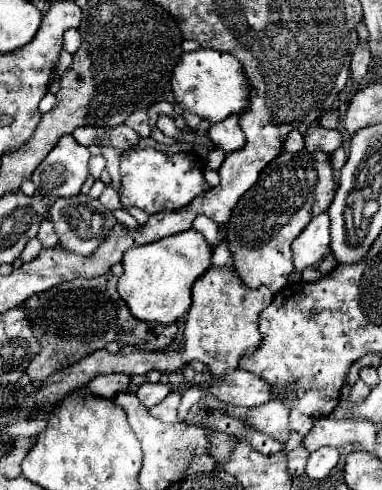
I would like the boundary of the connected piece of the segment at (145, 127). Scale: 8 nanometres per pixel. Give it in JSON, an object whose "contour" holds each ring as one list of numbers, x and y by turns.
{"contour":[[139,109,139,111,133,111,127,119,125,119,125,125,129,125,137,135,141,137,149,137,151,133,151,127,149,127,149,119,147,119,147,111]]}

